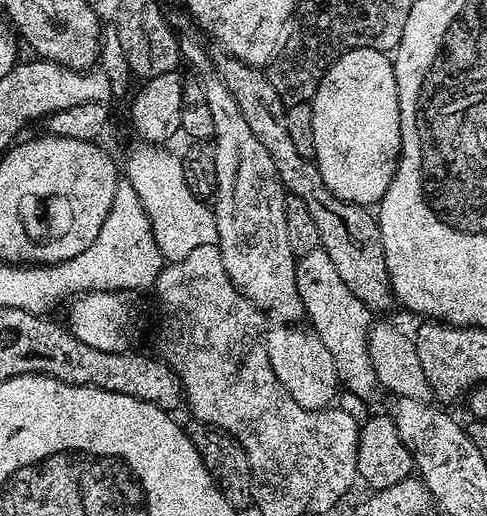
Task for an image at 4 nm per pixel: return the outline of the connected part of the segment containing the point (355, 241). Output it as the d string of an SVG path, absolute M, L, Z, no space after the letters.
M225 51L213 53L214 70L232 94L236 106L240 106L240 114L244 114L252 134L268 150L272 157L272 166L276 166L278 180L289 195L300 198L304 206L308 206L308 214L312 214L312 222L316 222L316 230L320 230L320 246L332 258L332 266L340 273L344 286L364 302L371 313L386 312L395 307L394 291L390 289L388 270L384 262L384 246L380 238L377 215L369 207L350 204L340 199L324 182L317 163L299 154L292 137L288 135L288 126L284 126L282 117L287 106L272 88L267 73L261 67L245 64L242 60Z

